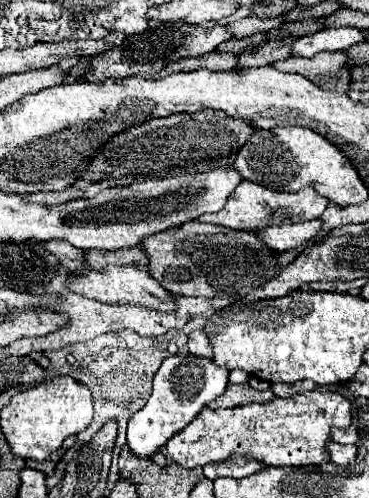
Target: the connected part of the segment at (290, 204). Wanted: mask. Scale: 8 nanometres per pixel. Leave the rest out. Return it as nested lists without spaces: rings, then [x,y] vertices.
[[[243,180],[243,184],[239,184],[235,188],[235,192],[229,196],[229,200],[227,200],[227,204],[225,204],[225,208],[221,212],[199,216],[199,220],[207,222],[207,224],[233,228],[233,230],[255,232],[259,228],[267,228],[267,226],[273,226],[273,224],[297,224],[297,222],[315,220],[325,212],[327,204],[329,204],[327,198],[319,196],[311,186],[293,194],[293,192],[269,190],[269,188],[265,188],[265,186],[257,184],[257,182]]]

